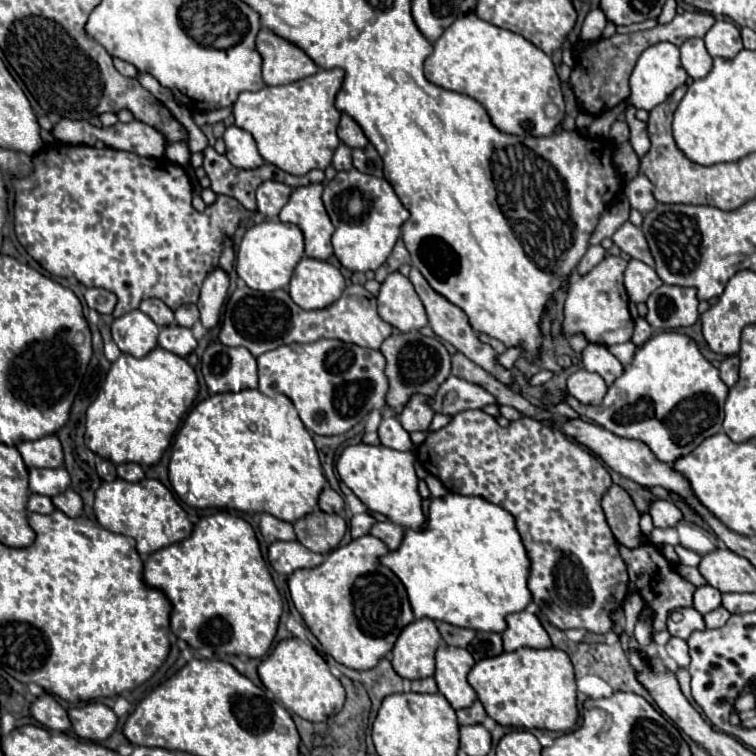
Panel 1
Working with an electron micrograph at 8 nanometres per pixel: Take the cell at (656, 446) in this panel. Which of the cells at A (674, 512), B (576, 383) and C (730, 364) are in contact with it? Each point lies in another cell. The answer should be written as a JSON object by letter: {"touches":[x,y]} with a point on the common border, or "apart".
{"A":"apart","B":{"touches":[589,404]},"C":{"touches":[721,378]}}

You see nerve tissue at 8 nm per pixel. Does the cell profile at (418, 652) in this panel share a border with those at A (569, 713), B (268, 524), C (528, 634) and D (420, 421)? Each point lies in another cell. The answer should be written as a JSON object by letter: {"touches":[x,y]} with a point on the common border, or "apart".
{"A":"apart","B":"apart","C":"apart","D":"apart"}

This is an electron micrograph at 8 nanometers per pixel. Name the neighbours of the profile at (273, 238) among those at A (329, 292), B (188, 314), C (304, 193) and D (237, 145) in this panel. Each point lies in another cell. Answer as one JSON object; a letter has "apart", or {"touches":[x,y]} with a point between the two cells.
{"A":{"touches":[292,272]},"B":"apart","C":{"touches":[299,229]},"D":"apart"}

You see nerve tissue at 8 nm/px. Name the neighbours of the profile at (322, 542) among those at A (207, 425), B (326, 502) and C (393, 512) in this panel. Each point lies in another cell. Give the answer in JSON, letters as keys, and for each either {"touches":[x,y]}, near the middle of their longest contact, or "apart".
{"A":{"touches":[304,515]},"B":{"touches":[329,513]},"C":"apart"}

